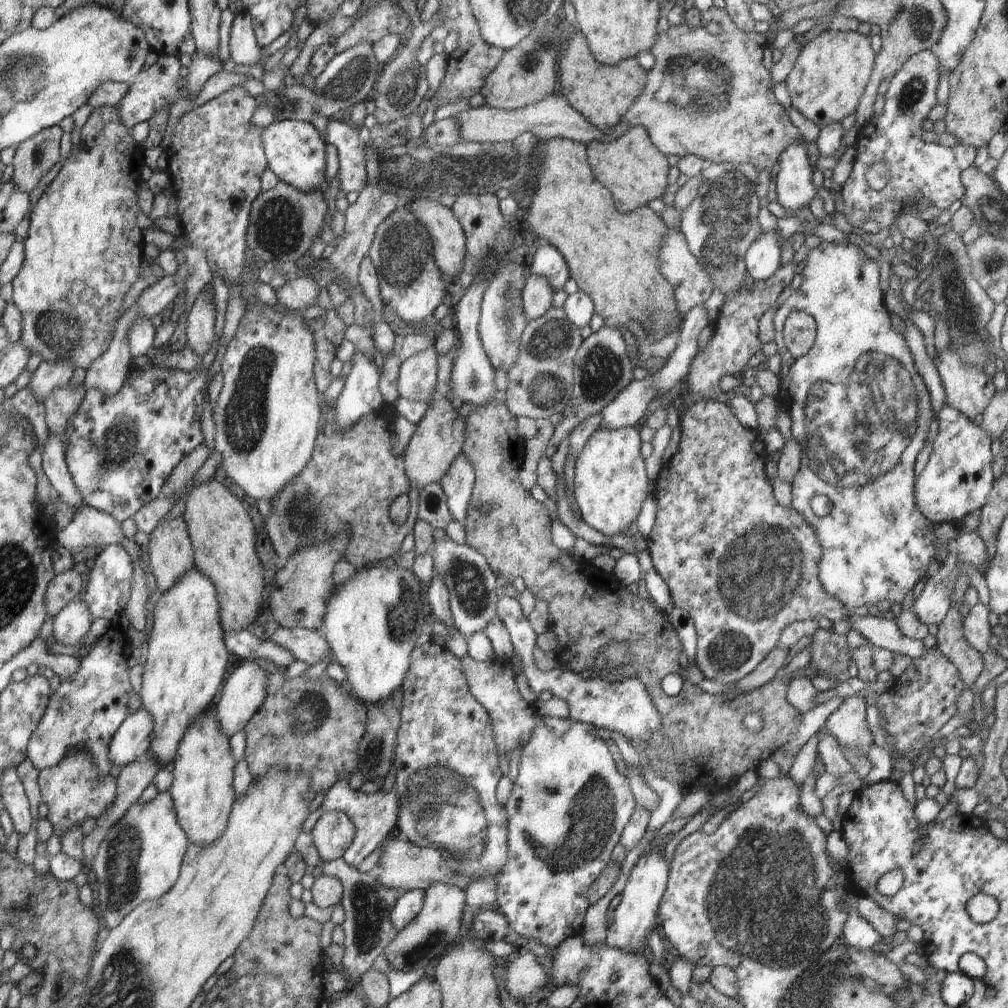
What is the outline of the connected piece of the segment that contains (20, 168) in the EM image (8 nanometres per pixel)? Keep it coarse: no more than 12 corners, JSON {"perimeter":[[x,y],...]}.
{"perimeter":[[54,125],[15,147],[11,180],[29,195],[60,160]]}

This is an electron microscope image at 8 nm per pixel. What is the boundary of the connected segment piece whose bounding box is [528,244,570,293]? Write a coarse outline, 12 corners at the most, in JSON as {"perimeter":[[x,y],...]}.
{"perimeter":[[550,244],[537,249],[528,271],[554,293],[570,278],[564,256]]}

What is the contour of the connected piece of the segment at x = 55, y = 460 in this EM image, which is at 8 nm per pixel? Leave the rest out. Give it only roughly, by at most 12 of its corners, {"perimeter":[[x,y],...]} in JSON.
{"perimeter":[[50,432],[40,452],[42,469],[74,511],[82,496],[68,470],[62,440]]}

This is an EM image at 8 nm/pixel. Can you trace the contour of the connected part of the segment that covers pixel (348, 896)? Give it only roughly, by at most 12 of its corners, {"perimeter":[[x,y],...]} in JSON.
{"perimeter":[[311,832],[294,849],[342,883],[341,972],[351,985],[396,934],[396,890],[342,857],[322,862]]}

